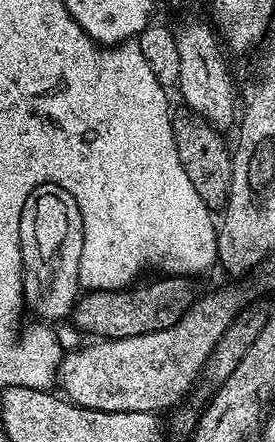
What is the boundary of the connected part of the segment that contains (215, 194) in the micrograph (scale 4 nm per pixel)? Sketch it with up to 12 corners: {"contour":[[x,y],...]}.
{"contour":[[188,107],[172,114],[179,163],[210,211],[229,201],[233,158]]}

